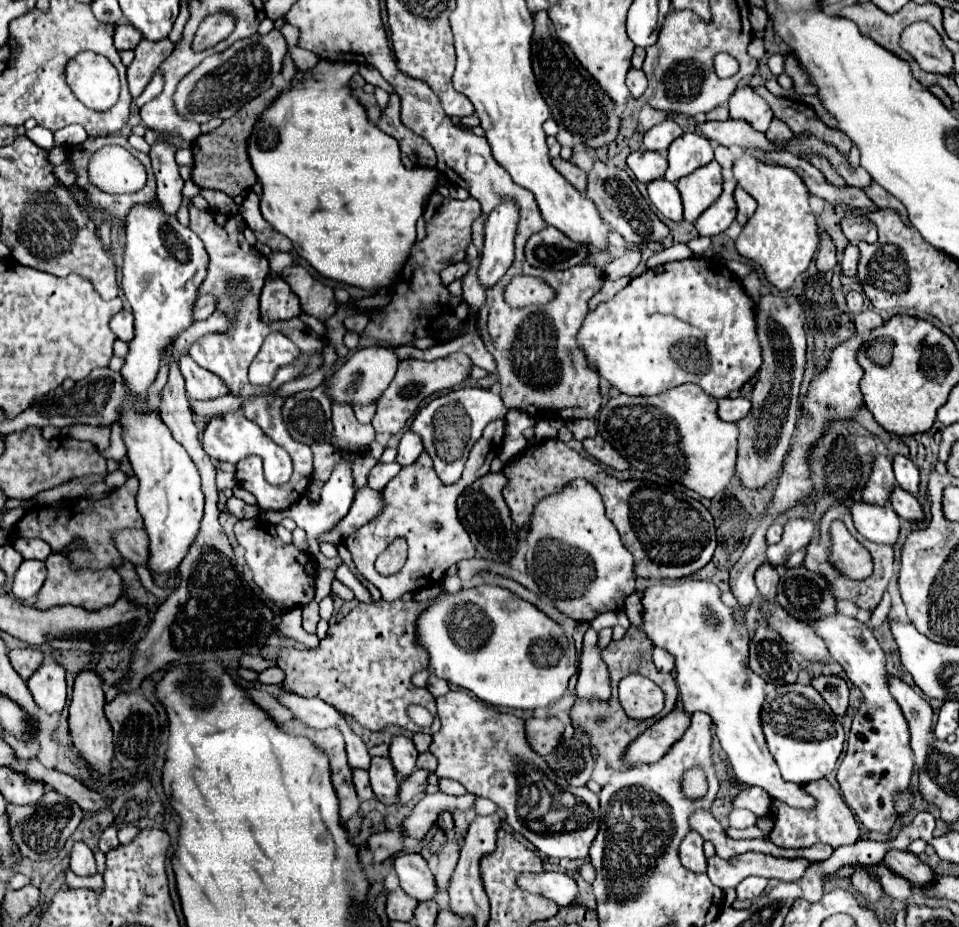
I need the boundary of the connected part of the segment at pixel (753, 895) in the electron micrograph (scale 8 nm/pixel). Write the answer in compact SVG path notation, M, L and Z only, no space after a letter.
M748 876L744 878L738 886L736 886L736 900L742 902L742 900L756 900L762 890L766 888L768 880L766 878L758 878L758 876Z

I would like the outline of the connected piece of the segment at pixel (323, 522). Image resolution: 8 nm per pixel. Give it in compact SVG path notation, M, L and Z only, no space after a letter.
M342 458L336 466L334 466L334 472L330 476L330 480L322 486L322 496L320 496L320 502L318 504L310 504L306 498L298 500L294 506L290 506L288 510L284 512L266 512L266 518L272 522L272 524L280 524L280 520L284 516L292 518L304 532L306 532L306 542L308 542L308 548L312 554L320 554L320 546L318 546L318 538L326 532L330 532L350 510L352 506L352 500L354 500L354 478L352 478L352 462Z

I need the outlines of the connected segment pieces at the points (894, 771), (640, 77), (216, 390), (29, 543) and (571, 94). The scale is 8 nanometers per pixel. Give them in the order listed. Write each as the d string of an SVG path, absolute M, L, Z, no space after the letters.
M842 612L820 616L812 628L826 642L832 658L846 670L848 682L858 686L864 696L856 716L852 718L848 750L836 774L844 802L868 830L890 834L900 818L896 812L896 794L906 792L912 786L914 754L910 748L908 724L886 686L884 652L872 630L854 616L846 616Z
M632 68L632 70L628 72L628 76L626 76L626 84L628 84L632 96L634 96L634 98L640 98L640 96L644 94L644 90L646 90L646 76L644 76L644 72Z
M188 354L180 358L180 372L186 380L186 394L194 400L208 400L208 398L228 394L228 388L224 388L224 384L220 384L220 378L212 376L210 372L206 376L202 376L200 380L194 378L194 374L190 370L190 356Z
M18 538L14 540L14 548L26 558L26 560L46 560L52 552L50 544L40 538Z
M544 10L534 14L532 52L532 70L538 80L538 88L544 96L544 102L550 106L556 124L572 132L572 136L576 136L586 146L600 148L610 144L620 128L616 108L612 100L608 100L608 96L600 92L600 86L588 76L588 72L580 68L580 62L572 56L570 48L556 38L554 26Z

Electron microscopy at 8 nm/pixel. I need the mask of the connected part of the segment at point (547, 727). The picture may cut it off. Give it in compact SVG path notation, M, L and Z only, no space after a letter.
M528 718L526 736L540 756L548 756L564 742L564 724L558 718Z

